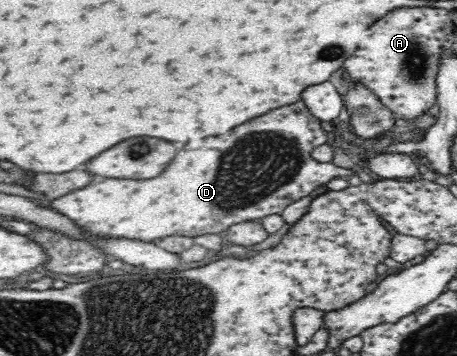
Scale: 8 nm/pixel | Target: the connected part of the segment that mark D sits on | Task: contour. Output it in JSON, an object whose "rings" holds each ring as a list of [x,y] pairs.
{"rings":[[[302,100],[294,105],[268,111],[266,115],[228,131],[226,135],[204,139],[200,143],[188,143],[184,149],[178,151],[174,163],[158,175],[158,179],[142,179],[142,181],[124,181],[124,179],[104,179],[98,185],[86,186],[62,197],[53,199],[50,210],[56,210],[62,217],[74,226],[75,234],[57,231],[57,228],[32,225],[27,234],[30,241],[46,251],[42,267],[52,273],[94,273],[100,271],[106,263],[100,263],[100,247],[92,247],[90,243],[82,241],[86,237],[104,237],[104,239],[140,239],[140,241],[154,241],[154,239],[169,238],[170,236],[198,237],[206,234],[219,234],[228,227],[244,221],[265,218],[267,215],[281,214],[290,203],[306,197],[320,185],[325,185],[336,177],[348,179],[357,175],[354,169],[340,168],[331,161],[320,164],[311,154],[315,147],[326,144],[327,132],[321,126],[321,121],[315,118]]]}

